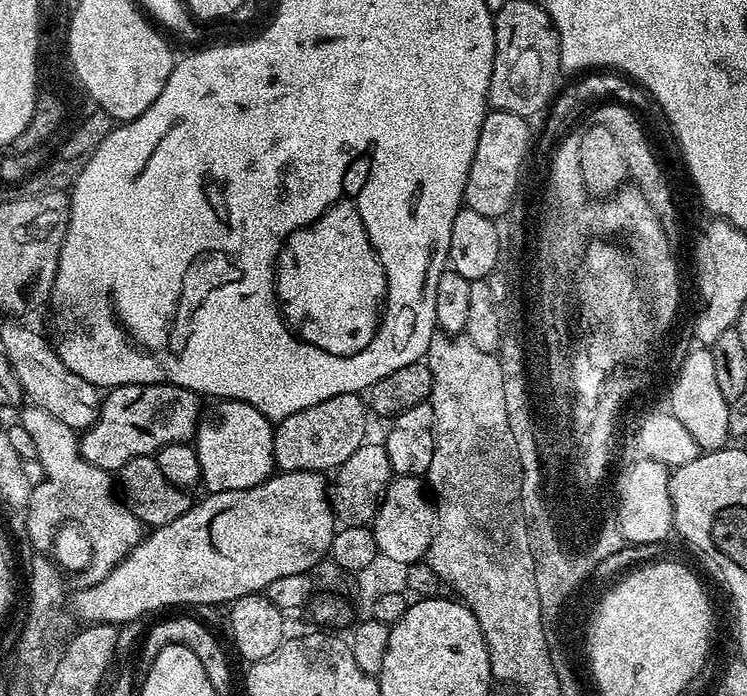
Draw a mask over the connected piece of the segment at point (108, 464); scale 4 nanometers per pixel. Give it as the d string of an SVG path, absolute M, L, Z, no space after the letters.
M127 384L113 388L101 399L98 418L79 437L80 457L116 474L130 458L155 457L162 446L189 443L200 424L200 400L197 393L177 384Z

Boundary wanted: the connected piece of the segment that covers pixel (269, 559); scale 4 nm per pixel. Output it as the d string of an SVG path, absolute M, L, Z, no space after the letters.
M281 472L268 477L263 484L247 488L246 490L230 490L229 492L214 492L205 495L205 500L193 503L190 511L182 514L182 518L174 518L161 528L153 528L141 539L140 543L132 547L128 552L128 557L123 560L102 582L80 586L76 593L74 591L70 596L70 606L72 602L72 612L78 619L84 620L85 625L89 624L114 624L123 626L131 620L136 620L139 616L144 616L147 612L156 612L159 608L168 608L171 604L224 604L253 594L263 593L264 588L270 582L275 582L278 578L286 578L286 574L302 574L303 572L311 573L312 567L320 559L329 555L332 538L338 531L338 521L336 513L332 510L332 500L330 499L330 484L328 484L323 475L319 472Z

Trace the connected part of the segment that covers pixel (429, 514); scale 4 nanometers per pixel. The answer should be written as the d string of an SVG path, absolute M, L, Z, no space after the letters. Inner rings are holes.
M396 476L380 499L376 519L370 527L377 553L406 565L423 561L428 555L432 534L436 531L436 510L425 481L418 476Z

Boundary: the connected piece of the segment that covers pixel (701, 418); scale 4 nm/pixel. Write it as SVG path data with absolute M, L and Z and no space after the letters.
M696 346L689 351L676 373L672 384L672 405L670 411L673 416L690 430L694 442L698 442L701 450L715 450L723 448L729 443L728 435L728 406L729 401L722 398L722 390L718 390L718 382L714 371L714 354L711 347Z

